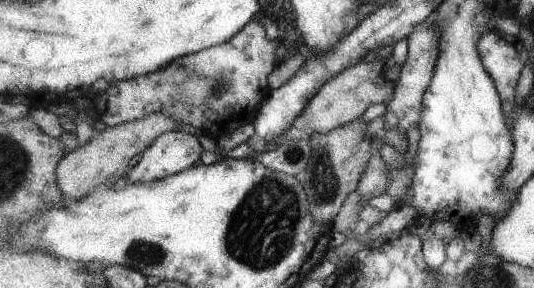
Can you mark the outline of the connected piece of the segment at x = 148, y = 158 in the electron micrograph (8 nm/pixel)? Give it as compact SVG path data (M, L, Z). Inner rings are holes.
M176 131L161 134L127 173L127 182L154 182L193 167L204 148L198 137Z

